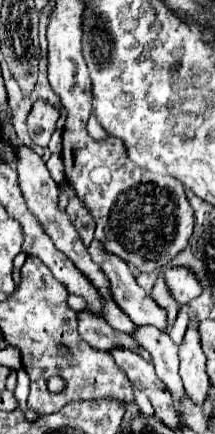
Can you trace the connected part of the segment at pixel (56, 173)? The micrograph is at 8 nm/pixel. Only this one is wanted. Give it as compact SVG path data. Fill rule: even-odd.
M52 154L46 161L46 167L56 182L60 182L64 179L64 165L60 154Z

